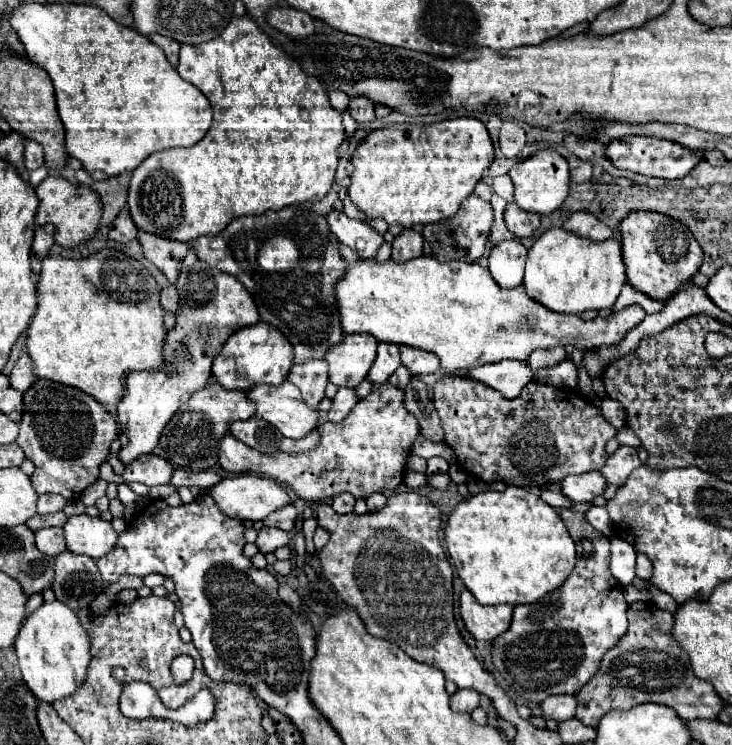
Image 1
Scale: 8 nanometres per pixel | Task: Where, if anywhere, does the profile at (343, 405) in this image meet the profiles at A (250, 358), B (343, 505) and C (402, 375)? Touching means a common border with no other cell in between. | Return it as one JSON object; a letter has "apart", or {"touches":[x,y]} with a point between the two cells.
{"A":"apart","B":"apart","C":"apart"}

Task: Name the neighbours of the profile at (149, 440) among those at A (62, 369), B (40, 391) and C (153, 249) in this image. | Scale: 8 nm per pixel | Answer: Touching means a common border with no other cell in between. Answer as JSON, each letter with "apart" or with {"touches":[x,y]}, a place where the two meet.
{"A":{"touches":[145,370]},"B":{"touches":[116,421]},"C":{"touches":[177,277]}}

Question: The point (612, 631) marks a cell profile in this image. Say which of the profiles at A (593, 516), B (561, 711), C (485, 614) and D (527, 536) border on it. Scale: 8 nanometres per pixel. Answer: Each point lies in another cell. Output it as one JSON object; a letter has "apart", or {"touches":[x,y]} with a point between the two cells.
{"A":{"touches":[594,527]},"B":{"touches":[557,694]},"C":{"touches":[508,627]},"D":{"touches":[552,591]}}

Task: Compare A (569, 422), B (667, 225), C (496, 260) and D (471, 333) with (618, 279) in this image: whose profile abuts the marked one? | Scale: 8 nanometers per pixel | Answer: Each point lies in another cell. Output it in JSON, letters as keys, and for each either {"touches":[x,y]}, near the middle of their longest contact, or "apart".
{"A":"apart","B":{"touches":[622,259]},"C":{"touches":[525,266]},"D":{"touches":[544,305]}}

